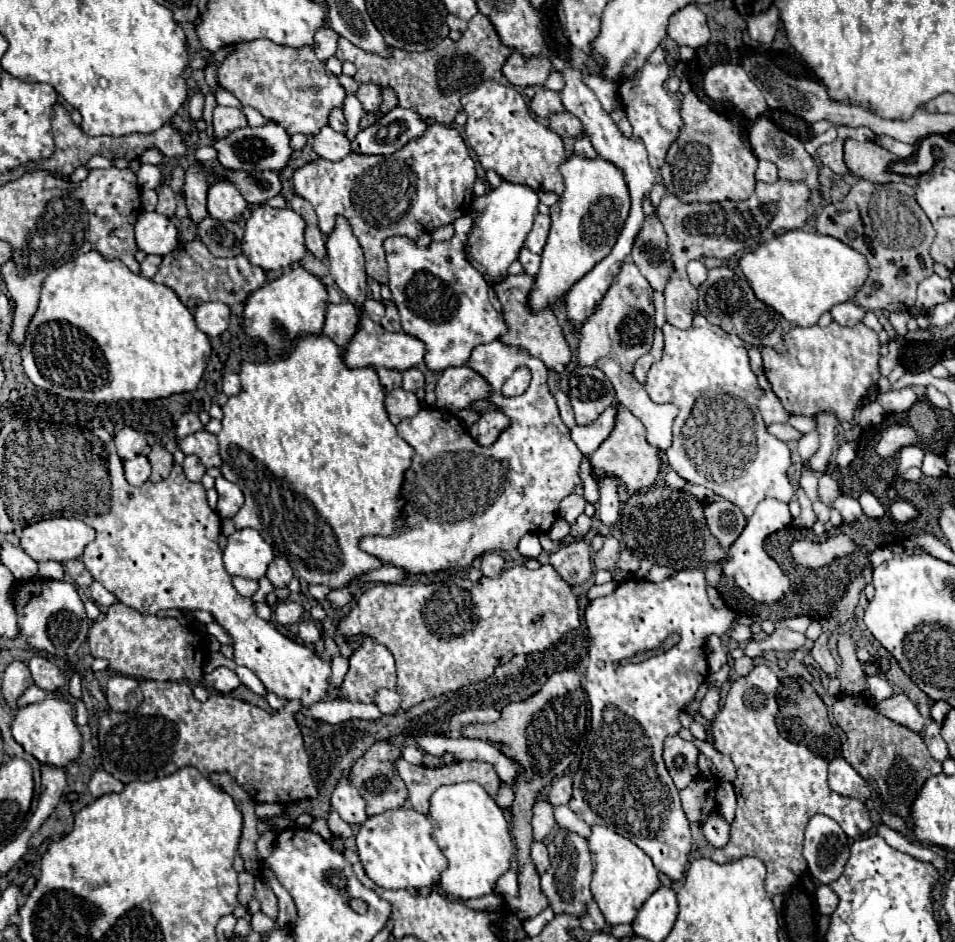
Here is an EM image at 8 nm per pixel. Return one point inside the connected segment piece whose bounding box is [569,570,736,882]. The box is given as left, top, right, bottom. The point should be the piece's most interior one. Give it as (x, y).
(647, 640)

